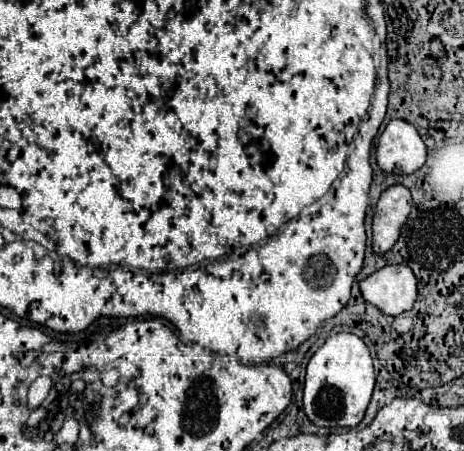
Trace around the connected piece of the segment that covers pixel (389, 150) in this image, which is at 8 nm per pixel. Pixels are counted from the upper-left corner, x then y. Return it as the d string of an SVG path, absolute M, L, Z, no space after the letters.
M401 119L389 121L377 143L377 165L387 173L409 175L425 163L425 143L417 129Z

